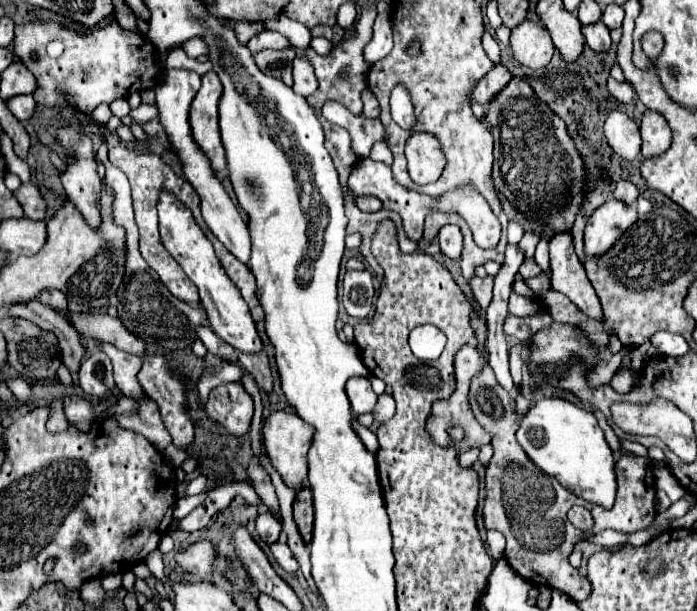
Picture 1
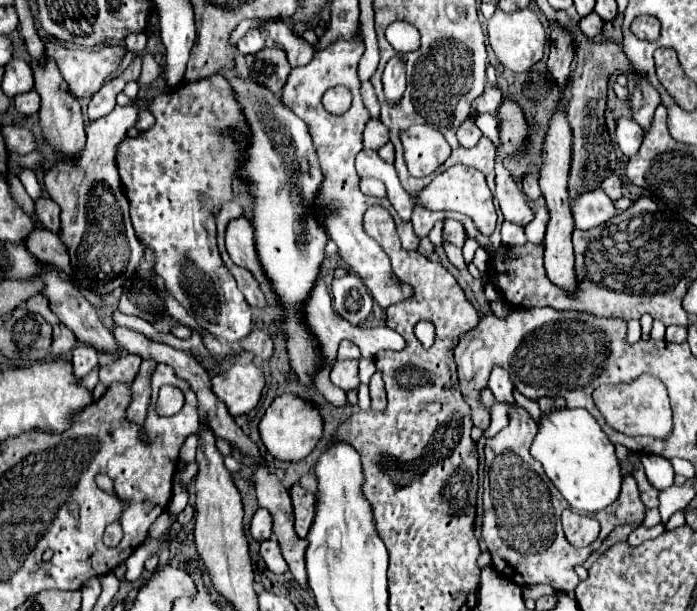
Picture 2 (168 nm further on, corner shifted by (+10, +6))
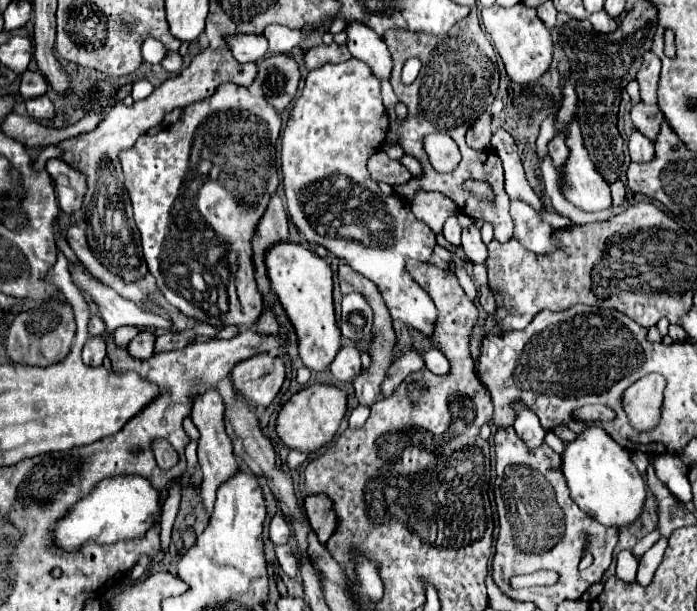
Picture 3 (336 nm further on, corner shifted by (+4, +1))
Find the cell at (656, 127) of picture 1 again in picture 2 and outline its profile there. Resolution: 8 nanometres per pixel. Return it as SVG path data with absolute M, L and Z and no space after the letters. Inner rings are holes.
M640 78L632 94L632 120L636 120L644 132L648 132L658 104L660 104L660 94L656 92L656 88L646 78Z

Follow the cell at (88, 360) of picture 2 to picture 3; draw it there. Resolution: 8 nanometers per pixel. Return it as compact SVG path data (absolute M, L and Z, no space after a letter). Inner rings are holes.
M92 335L82 349L84 363L98 367L98 365L102 365L104 357L106 357L106 337L104 335Z

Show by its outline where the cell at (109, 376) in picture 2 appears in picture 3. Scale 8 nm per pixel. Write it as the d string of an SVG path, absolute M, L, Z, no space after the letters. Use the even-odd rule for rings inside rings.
M144 331L144 333L140 333L132 343L130 343L130 347L128 347L128 351L130 351L130 355L134 355L134 357L138 357L138 359L148 359L150 355L152 355L152 351L154 351L154 341L156 341L156 333L154 331Z

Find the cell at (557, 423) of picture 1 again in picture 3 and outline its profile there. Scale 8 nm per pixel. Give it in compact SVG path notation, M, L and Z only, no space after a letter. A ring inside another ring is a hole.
M588 427L576 441L566 445L562 455L562 471L566 475L570 497L580 509L606 527L628 527L644 513L646 483L630 459L630 453L608 437L600 427Z

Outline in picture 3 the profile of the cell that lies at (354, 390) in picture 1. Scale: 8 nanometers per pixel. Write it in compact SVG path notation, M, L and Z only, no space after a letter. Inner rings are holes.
M342 345L334 361L330 363L330 371L338 381L352 381L358 375L358 371L362 371L360 351L356 349L356 345Z

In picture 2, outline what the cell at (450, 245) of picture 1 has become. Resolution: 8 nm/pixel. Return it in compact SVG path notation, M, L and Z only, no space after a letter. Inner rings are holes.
M444 220L442 234L444 234L444 242L450 242L450 244L454 244L458 248L462 248L462 244L466 240L466 234L464 234L462 224L456 222L456 220Z

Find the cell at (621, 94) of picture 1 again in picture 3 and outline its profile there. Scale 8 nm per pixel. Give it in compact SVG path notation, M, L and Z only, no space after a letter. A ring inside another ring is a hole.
M638 103L632 107L630 111L630 119L634 123L634 127L648 137L650 141L656 141L658 133L660 133L660 125L664 121L662 111L656 105L646 105L646 103Z

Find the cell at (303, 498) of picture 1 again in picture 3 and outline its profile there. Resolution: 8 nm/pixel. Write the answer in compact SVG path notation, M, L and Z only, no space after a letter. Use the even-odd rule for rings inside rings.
M310 495L304 499L304 509L306 509L306 517L308 517L314 533L318 535L320 543L326 543L338 525L330 497Z

